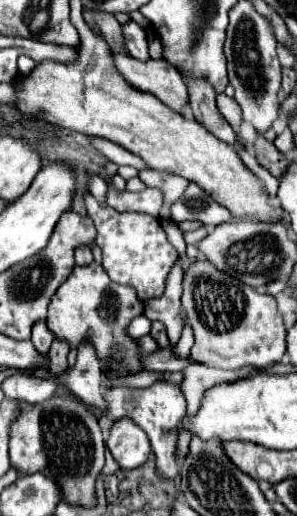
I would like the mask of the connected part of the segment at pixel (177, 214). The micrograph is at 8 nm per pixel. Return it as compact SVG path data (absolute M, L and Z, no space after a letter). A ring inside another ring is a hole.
M189 185L185 193L181 195L181 199L173 203L171 217L177 223L189 219L189 221L199 221L207 227L215 227L219 223L233 221L231 211L227 207L221 207L207 191L201 191L201 187L197 185Z

